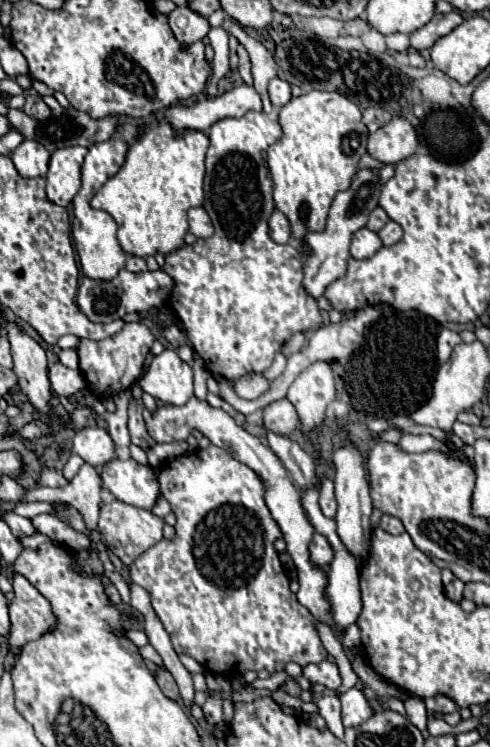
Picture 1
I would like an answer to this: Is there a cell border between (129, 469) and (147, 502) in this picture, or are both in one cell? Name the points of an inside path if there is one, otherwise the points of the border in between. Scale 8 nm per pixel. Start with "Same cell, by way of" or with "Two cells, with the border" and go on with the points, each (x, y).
Same cell, by way of (131, 491)

